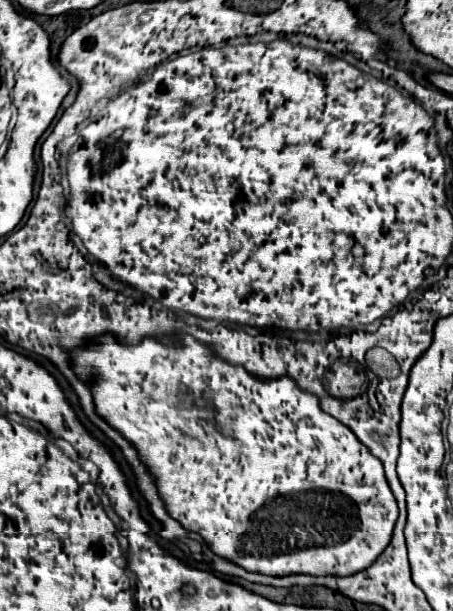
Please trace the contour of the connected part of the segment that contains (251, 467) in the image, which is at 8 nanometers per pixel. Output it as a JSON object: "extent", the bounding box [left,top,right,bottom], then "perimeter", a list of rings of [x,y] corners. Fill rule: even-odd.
{"extent":[71,336,397,576],"perimeter":[[[111,336],[111,338],[103,338],[103,342],[95,342],[95,346],[87,346],[87,350],[75,350],[71,354],[75,372],[83,380],[91,382],[91,390],[93,390],[93,398],[95,398],[95,406],[99,414],[111,426],[115,426],[115,430],[119,430],[131,444],[137,446],[139,454],[143,456],[143,462],[157,476],[157,486],[159,486],[161,498],[167,502],[169,514],[177,518],[187,530],[199,532],[219,556],[225,556],[251,572],[263,572],[271,576],[275,574],[349,576],[353,572],[369,568],[377,560],[377,556],[387,548],[395,520],[397,520],[397,500],[385,480],[381,462],[369,454],[369,450],[355,438],[355,434],[347,426],[339,424],[333,416],[325,414],[319,408],[319,400],[313,394],[299,390],[291,378],[277,378],[277,380],[261,382],[239,366],[229,366],[227,362],[219,358],[211,358],[209,348],[197,342],[195,338],[181,336],[181,342],[183,342],[181,348],[173,348],[169,340],[147,338],[137,346],[127,346],[127,344],[117,342],[115,336]],[[193,400],[207,400],[211,402],[211,406],[205,404],[205,408],[197,408]]]}

